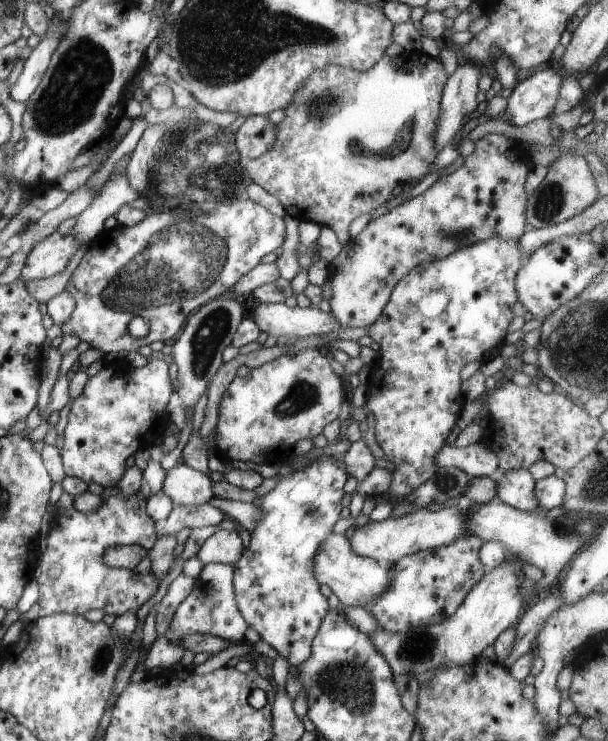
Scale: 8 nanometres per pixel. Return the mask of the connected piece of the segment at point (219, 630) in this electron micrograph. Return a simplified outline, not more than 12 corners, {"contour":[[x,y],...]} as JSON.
{"contour":[[207,563],[164,637],[244,641],[232,566]]}

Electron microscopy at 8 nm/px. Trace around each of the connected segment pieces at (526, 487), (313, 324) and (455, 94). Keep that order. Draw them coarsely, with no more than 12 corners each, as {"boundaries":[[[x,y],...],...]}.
{"boundaries":[[[516,468],[496,482],[496,500],[537,511],[535,481]],[[255,303],[260,332],[279,338],[341,328],[313,305]],[[471,61],[446,78],[434,152],[475,113],[482,71]]]}

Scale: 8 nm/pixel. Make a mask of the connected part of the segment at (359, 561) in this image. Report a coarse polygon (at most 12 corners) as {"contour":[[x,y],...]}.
{"contour":[[329,533],[314,556],[314,579],[341,606],[376,601],[384,565],[353,554]]}

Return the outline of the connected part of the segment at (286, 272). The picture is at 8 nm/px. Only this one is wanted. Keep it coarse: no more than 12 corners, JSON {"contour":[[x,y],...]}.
{"contour":[[285,213],[279,277],[298,272],[298,220]]}

